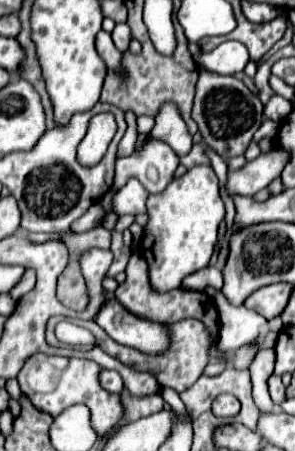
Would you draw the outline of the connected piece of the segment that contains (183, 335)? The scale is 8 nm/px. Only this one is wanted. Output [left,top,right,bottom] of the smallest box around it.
[72,320,210,392]

